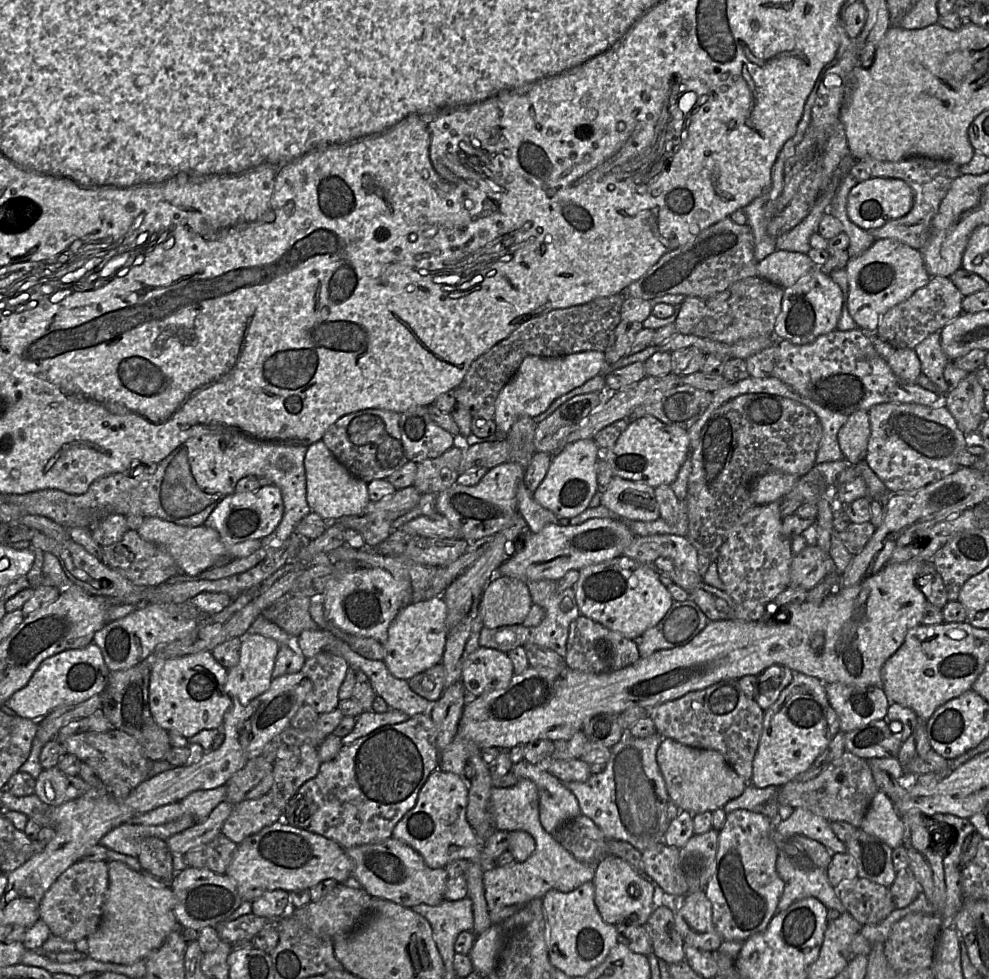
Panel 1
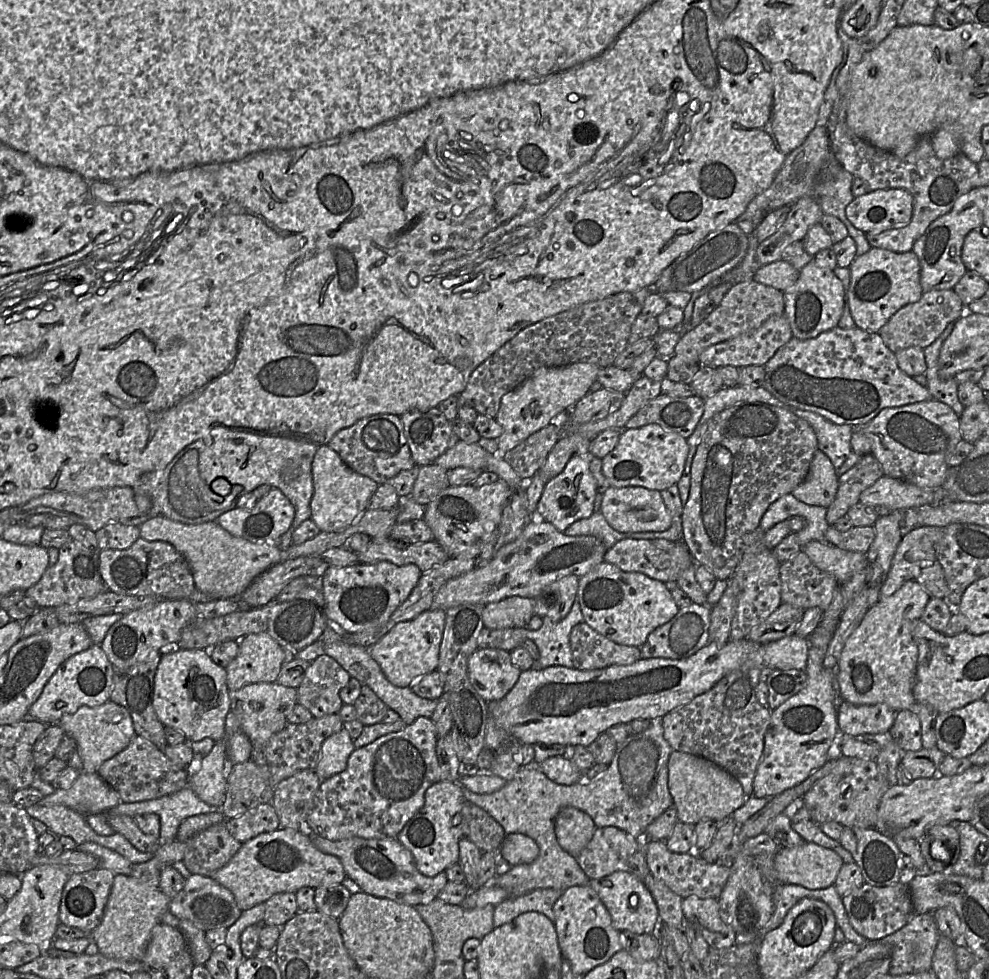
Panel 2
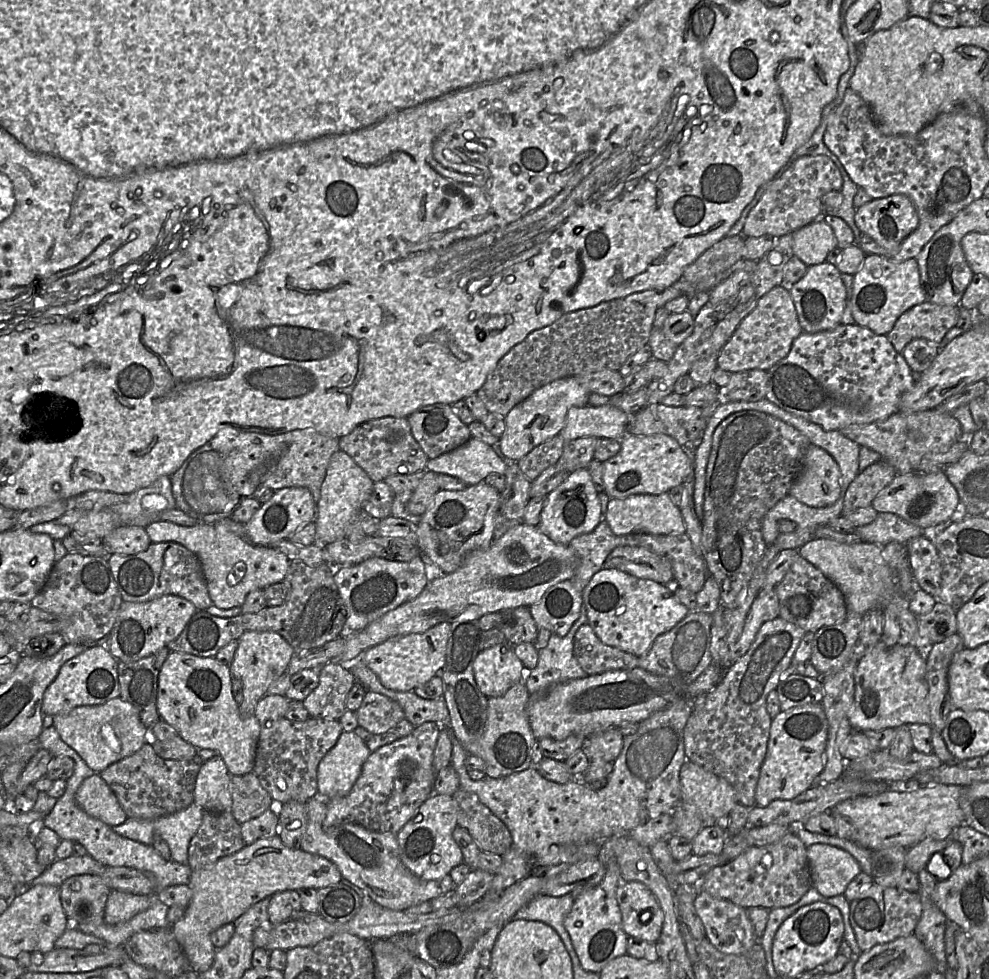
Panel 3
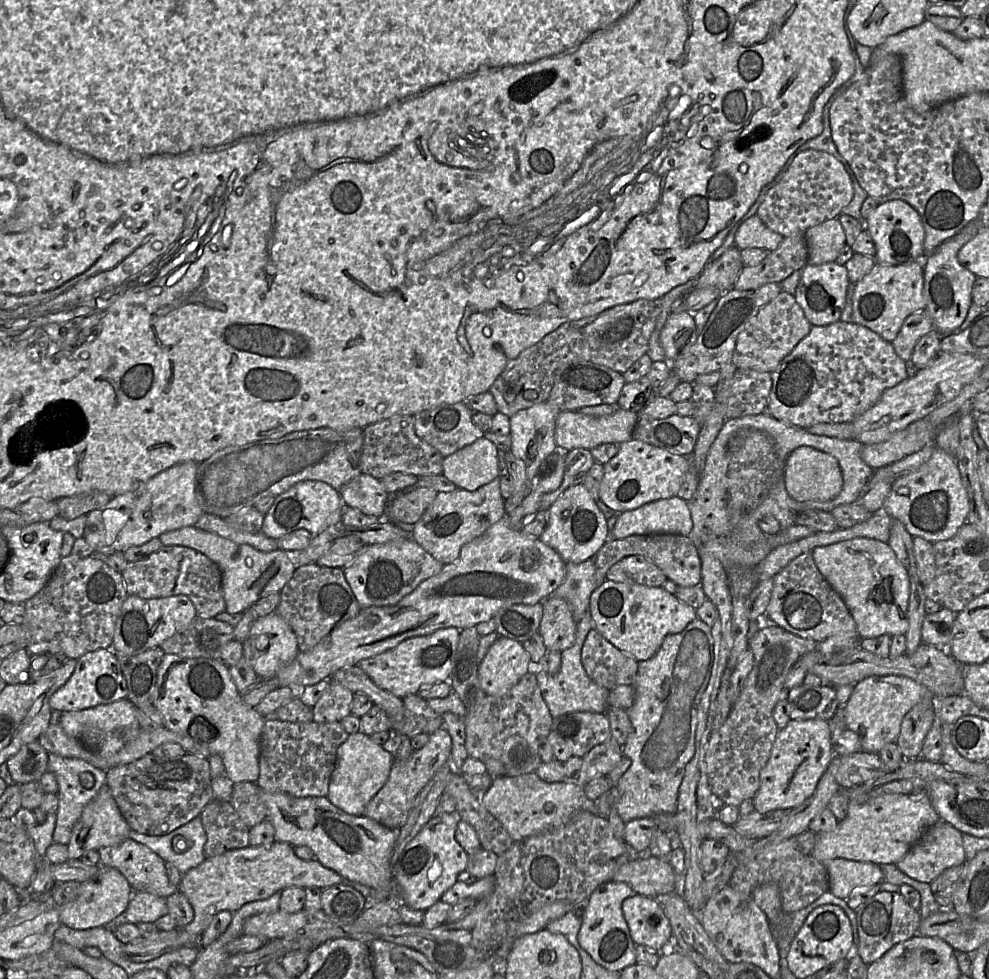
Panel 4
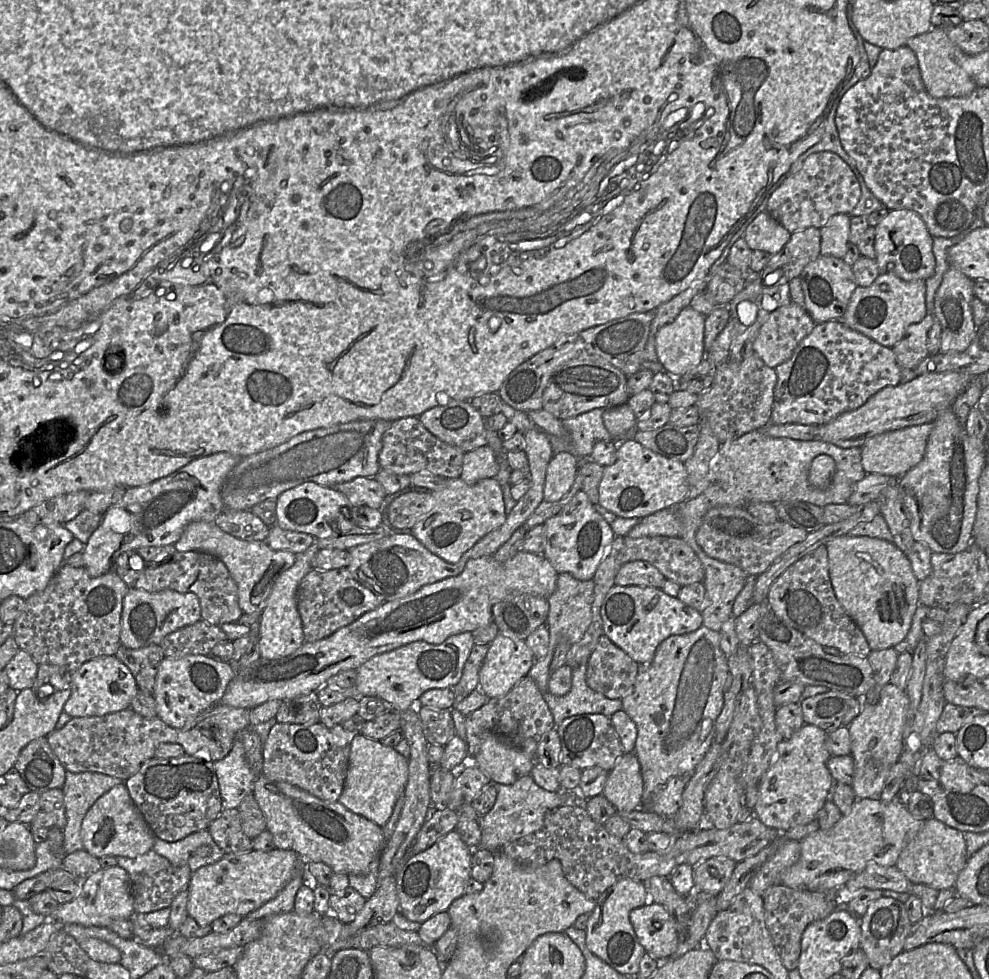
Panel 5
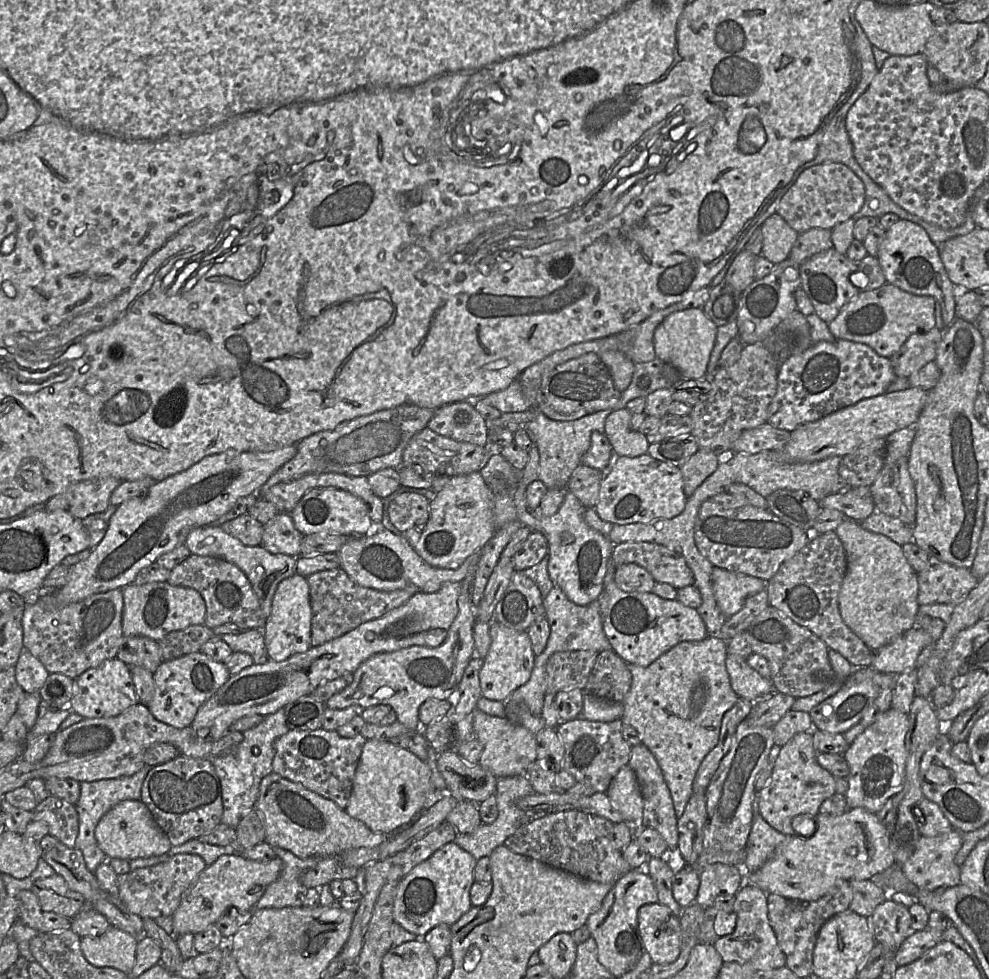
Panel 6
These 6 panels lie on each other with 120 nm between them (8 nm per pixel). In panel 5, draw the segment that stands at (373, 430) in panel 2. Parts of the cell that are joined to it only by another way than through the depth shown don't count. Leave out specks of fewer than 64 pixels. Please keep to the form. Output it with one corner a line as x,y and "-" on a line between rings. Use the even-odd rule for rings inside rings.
416,416
404,417
391,422
382,437
378,461
381,469
395,474
432,473
444,478
460,477
464,452
430,433

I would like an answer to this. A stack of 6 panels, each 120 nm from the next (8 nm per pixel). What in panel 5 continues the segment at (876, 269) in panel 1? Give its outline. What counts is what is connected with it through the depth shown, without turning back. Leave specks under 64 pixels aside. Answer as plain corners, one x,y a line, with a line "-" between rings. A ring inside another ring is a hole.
881,273
870,286
855,289
840,321
877,343
893,348
903,338
907,327
920,322
926,315
924,280
905,281
895,275

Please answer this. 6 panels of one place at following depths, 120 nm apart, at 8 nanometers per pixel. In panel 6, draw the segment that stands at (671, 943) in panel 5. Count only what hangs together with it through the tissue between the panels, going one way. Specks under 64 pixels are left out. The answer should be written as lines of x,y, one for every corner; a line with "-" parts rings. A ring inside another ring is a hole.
659,902
643,905
637,913
641,941
652,963
674,962
680,953
680,919

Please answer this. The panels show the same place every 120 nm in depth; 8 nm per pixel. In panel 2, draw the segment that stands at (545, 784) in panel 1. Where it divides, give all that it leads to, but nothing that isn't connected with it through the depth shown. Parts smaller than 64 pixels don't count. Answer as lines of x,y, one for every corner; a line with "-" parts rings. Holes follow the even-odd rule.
575,807
562,808
555,819
555,834
560,846
575,858
592,839
595,830
592,818

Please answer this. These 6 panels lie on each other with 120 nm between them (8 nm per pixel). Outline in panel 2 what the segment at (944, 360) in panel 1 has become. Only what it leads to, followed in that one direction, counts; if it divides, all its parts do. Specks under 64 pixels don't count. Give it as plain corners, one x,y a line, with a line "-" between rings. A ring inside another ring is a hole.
954,322
947,325
942,334
930,345
923,348
926,370
924,375
927,379
927,385
931,399
940,401
948,405
954,412
960,416
964,406
958,399
957,381
955,378
943,379
939,376
938,358
941,346
953,330

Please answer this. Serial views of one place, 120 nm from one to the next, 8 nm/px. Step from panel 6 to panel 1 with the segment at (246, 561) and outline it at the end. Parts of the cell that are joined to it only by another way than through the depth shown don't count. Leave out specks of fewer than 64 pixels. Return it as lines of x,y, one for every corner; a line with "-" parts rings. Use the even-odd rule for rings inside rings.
156,517
144,518
140,527
135,531
142,539
163,546
175,560
180,573
189,576
196,576
218,563
249,556
261,548
260,540
228,544
222,540
216,530
205,525
198,527
182,526

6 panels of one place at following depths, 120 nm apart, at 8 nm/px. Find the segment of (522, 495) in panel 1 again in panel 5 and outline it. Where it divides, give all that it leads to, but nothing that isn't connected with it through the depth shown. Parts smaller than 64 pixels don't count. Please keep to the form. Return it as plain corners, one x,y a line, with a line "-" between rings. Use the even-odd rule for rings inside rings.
484,445
464,453
460,479
469,485
485,478
494,478
499,465
493,449

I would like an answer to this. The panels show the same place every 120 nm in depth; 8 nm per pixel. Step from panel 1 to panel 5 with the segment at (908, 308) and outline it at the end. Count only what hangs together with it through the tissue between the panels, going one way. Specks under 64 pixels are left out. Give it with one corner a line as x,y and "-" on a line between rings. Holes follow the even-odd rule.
927,313
920,322
909,325
903,338
891,348
894,351
897,363
902,369
914,369
929,356
927,338
934,319
930,313

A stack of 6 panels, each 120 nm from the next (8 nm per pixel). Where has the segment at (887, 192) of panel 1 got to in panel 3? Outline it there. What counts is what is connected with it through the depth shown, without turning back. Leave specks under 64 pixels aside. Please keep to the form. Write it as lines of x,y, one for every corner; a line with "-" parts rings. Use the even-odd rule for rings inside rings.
904,194
872,199
855,211
855,223
887,250
897,250
919,224
912,200

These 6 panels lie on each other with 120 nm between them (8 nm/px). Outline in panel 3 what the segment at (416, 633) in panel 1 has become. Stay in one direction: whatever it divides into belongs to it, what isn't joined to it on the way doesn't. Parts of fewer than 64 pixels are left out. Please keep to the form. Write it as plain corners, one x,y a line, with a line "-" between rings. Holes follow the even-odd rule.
442,622
423,633
389,638
365,650
361,661
378,676
386,688
398,692
414,691
434,676
440,675
446,661
450,631
450,622

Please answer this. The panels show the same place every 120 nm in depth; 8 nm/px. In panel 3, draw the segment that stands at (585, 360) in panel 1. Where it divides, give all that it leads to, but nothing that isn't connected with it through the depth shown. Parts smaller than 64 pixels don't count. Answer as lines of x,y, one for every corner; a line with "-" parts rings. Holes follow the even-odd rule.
575,376
560,378
536,389
505,416
505,431
499,437
502,453
518,461
534,447
559,434
564,427
568,410
587,405
589,395
590,392
577,381

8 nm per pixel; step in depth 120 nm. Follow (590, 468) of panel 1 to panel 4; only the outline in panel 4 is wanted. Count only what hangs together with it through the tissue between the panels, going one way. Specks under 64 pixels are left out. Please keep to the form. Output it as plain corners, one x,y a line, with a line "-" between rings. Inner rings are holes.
582,483
567,488
549,508
546,526
540,537
565,563
576,564
594,558
609,538
607,519

